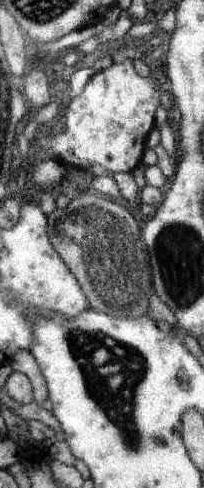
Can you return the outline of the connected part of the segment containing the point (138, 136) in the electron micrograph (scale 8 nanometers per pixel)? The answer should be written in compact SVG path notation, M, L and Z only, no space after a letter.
M133 61L113 63L108 69L98 71L88 81L79 97L72 99L66 113L66 132L52 138L40 139L37 146L62 161L66 167L73 166L90 171L93 164L115 174L131 172L142 163L148 146L147 134L154 128L155 112L161 90L158 82L162 75L159 63L151 79L140 77L133 67Z

